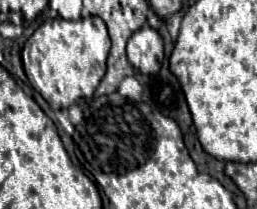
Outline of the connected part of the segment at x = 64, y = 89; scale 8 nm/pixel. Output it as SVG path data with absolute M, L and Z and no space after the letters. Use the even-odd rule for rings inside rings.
M91 16L77 22L53 18L39 26L25 42L21 59L31 86L41 92L41 96L53 110L61 110L93 96L101 78L105 76L109 48L111 40L101 18Z

